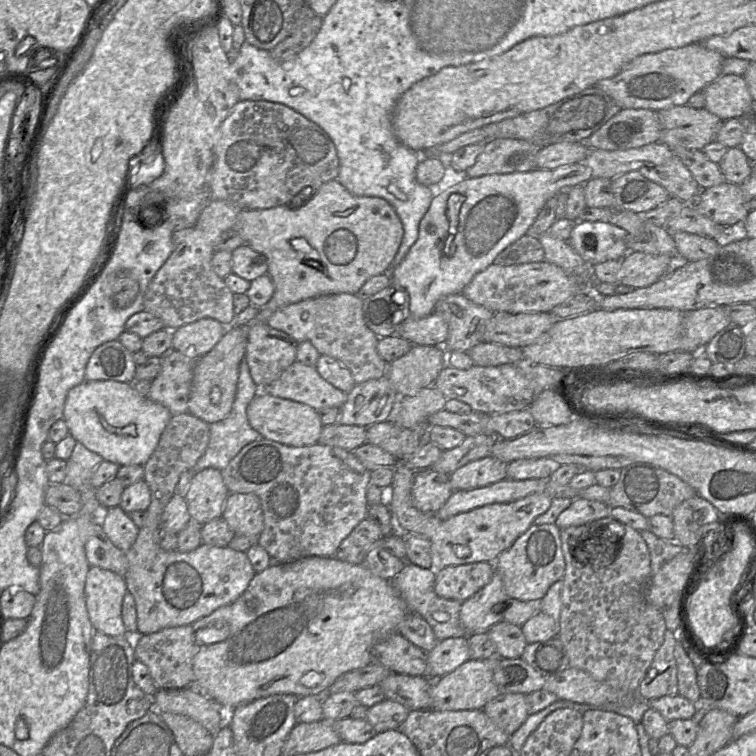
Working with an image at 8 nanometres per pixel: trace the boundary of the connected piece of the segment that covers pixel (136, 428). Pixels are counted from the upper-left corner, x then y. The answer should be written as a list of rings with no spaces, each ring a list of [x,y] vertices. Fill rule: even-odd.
[[[84,381],[67,394],[63,420],[69,434],[104,460],[120,466],[144,466],[155,451],[172,414],[160,403],[140,395],[132,383]]]

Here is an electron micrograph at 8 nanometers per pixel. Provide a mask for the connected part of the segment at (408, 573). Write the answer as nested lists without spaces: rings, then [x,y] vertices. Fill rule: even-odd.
[[[407,563],[391,581],[405,601],[409,613],[421,616],[433,629],[440,642],[448,638],[469,636],[460,621],[460,609],[463,602],[438,596],[434,590],[437,571],[434,568],[421,568]]]

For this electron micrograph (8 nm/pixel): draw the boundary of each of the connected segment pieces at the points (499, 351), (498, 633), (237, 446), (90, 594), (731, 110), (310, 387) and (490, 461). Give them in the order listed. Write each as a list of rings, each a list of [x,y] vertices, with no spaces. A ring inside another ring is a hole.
[[[481,342],[471,347],[467,353],[474,365],[478,366],[497,366],[517,363],[523,359],[522,348],[490,342]]]
[[[502,621],[487,632],[496,646],[496,655],[502,659],[520,658],[528,645],[521,626]]]
[[[243,359],[239,368],[237,392],[232,409],[223,420],[209,424],[209,443],[204,454],[197,461],[194,467],[195,473],[207,468],[215,468],[222,471],[242,450],[242,448],[253,441],[263,438],[262,435],[250,425],[246,413],[247,406],[259,392],[260,388],[251,377],[248,363]]]
[[[90,566],[85,582],[85,599],[95,631],[112,637],[128,635],[122,620],[122,604],[127,592],[124,577],[107,569]]]
[[[736,74],[721,75],[702,92],[704,108],[723,121],[741,117],[754,102],[745,79]]]
[[[298,360],[261,391],[307,404],[316,410],[341,408],[347,399],[347,393],[322,378],[315,366],[305,365]]]
[[[489,455],[474,460],[450,474],[454,491],[485,487],[507,478],[508,464]]]

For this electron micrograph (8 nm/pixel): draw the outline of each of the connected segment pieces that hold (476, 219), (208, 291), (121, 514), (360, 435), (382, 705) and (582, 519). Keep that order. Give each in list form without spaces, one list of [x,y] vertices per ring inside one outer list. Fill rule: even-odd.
[[[573,163],[573,164],[566,164],[561,165],[556,169],[535,169],[526,172],[514,172],[514,173],[504,173],[504,174],[490,174],[484,175],[480,177],[453,177],[447,180],[442,186],[439,186],[435,189],[434,197],[431,201],[431,204],[421,219],[419,223],[419,230],[418,230],[418,238],[416,242],[410,247],[409,251],[407,252],[404,259],[401,263],[396,266],[391,272],[391,281],[395,284],[403,287],[408,295],[409,295],[409,309],[410,309],[410,316],[412,317],[424,317],[432,312],[434,312],[436,302],[443,296],[449,294],[457,294],[461,293],[463,288],[472,280],[472,278],[479,272],[483,271],[485,268],[493,264],[496,256],[502,252],[506,247],[510,244],[514,243],[520,237],[525,235],[528,229],[531,227],[535,219],[537,218],[539,212],[545,205],[545,203],[553,196],[557,195],[561,191],[568,190],[569,188],[578,185],[584,184],[592,178],[592,170],[587,165],[582,163]],[[453,194],[460,194],[464,196],[464,201],[461,204],[459,209],[459,213],[457,216],[453,214],[452,222],[450,219],[447,219],[447,209],[448,209],[448,199]],[[428,226],[433,226],[433,231],[428,229]]]
[[[211,199],[202,210],[197,222],[191,227],[191,232],[180,244],[175,245],[169,258],[151,280],[144,297],[144,311],[161,319],[165,328],[175,330],[202,318],[216,319],[225,326],[233,324],[236,316],[233,308],[234,293],[226,285],[224,279],[214,272],[211,259],[217,239],[222,232],[234,227],[241,210],[241,207],[231,201]]]
[[[120,506],[103,509],[100,521],[104,532],[120,550],[127,552],[134,544],[139,528]]]
[[[336,422],[323,427],[318,443],[354,451],[357,447],[367,443],[366,428]]]
[[[387,699],[367,709],[365,720],[372,725],[377,733],[397,729],[410,712],[402,704]]]
[[[578,498],[562,511],[556,519],[555,525],[559,529],[579,526],[610,516],[611,508],[603,502]]]

